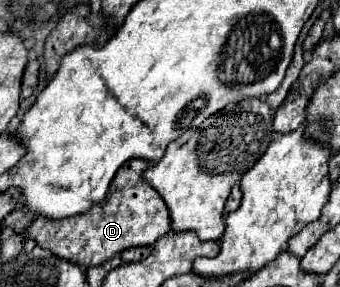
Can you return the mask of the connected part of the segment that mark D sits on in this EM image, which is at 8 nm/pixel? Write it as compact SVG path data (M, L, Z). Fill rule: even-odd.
M142 159L125 162L120 172L116 172L116 180L112 180L104 204L96 204L96 208L84 216L60 220L60 224L52 224L52 220L34 220L26 230L26 238L34 240L40 248L50 250L54 256L84 268L100 266L128 248L152 246L160 236L168 234L168 208L164 208L156 190L150 184L144 184L140 176L151 165Z

